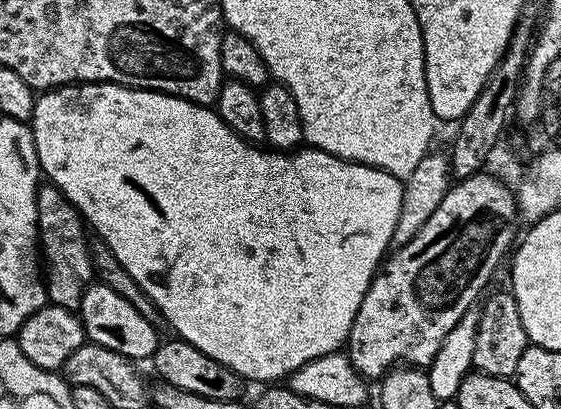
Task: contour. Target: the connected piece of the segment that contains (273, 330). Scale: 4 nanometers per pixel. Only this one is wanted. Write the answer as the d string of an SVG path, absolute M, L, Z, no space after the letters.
M112 83L63 85L59 89L50 89L42 92L40 96L37 97L37 106L33 112L31 128L42 174L44 174L52 184L56 185L57 190L76 207L78 213L80 213L82 218L87 222L88 228L92 230L92 232L93 229L97 232L96 236L104 241L106 247L115 255L115 259L119 259L119 263L123 263L123 267L127 267L127 272L131 274L131 279L135 279L135 283L139 283L141 290L156 303L159 307L159 311L165 317L168 328L170 330L173 328L174 331L177 332L174 334L176 334L180 340L199 347L199 351L203 351L203 355L211 355L211 359L219 359L219 363L231 367L231 371L235 371L238 375L248 379L250 382L265 381L261 383L280 382L282 379L288 378L291 373L303 367L303 365L309 361L319 359L320 356L325 356L328 353L338 352L338 350L348 342L351 323L363 303L363 295L368 291L369 284L373 282L373 278L378 272L379 266L386 260L387 254L390 252L389 244L391 243L391 235L395 232L395 225L399 220L400 207L403 204L404 187L402 178L391 175L379 167L360 165L358 161L345 161L341 157L331 155L322 149L298 147L292 150L292 152L270 151L268 148L258 147L256 144L243 140L238 133L231 131L231 127L227 127L227 123L223 123L221 116L212 108L197 105L193 101L185 101L182 97L172 97L170 93L153 93L149 89L129 89L126 85L114 85Z

